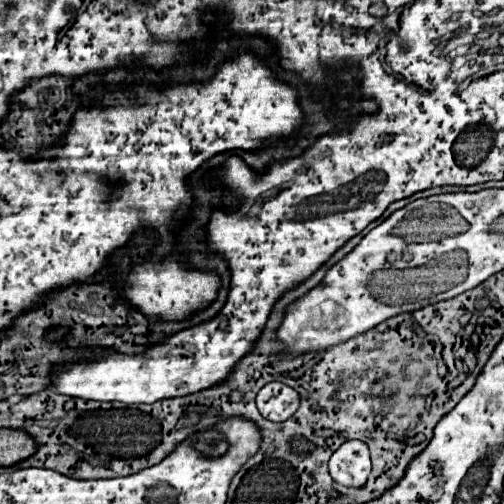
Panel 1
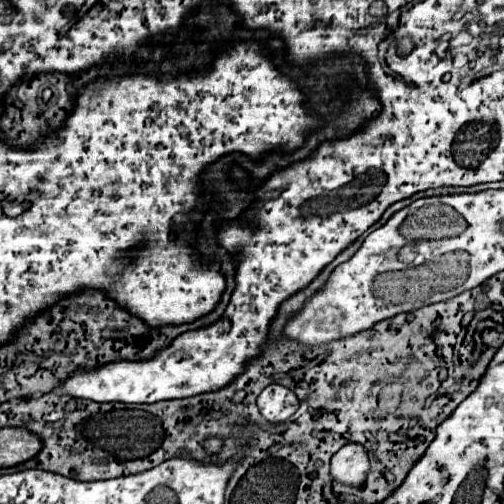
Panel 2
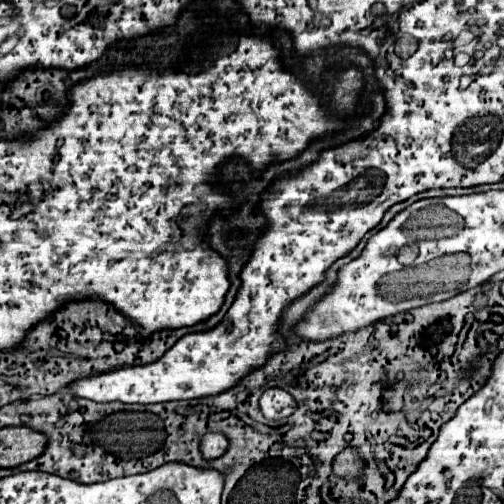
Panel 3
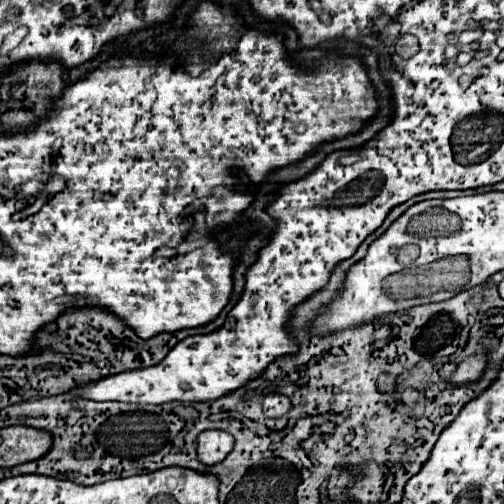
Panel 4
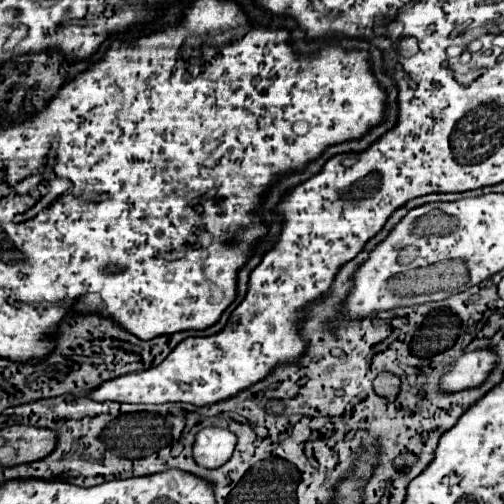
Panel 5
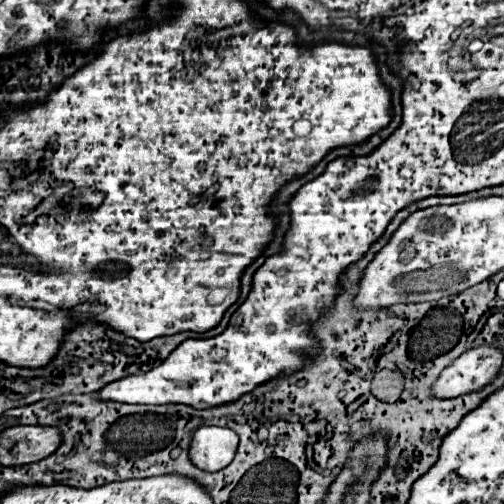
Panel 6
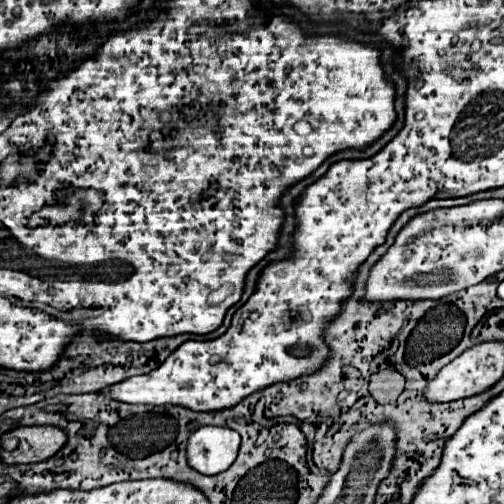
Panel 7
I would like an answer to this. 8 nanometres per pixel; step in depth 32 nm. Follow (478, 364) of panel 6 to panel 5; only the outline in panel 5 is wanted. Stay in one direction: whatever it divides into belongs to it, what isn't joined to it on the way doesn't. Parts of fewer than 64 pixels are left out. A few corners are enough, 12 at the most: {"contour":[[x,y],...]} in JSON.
{"contour":[[490,350],[464,354],[442,378],[442,390],[482,384],[494,368]]}

